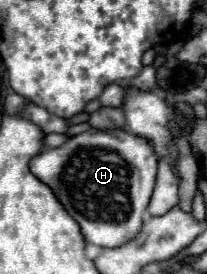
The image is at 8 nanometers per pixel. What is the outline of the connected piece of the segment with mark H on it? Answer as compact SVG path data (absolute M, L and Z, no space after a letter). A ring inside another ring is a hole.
M88 129L64 145L44 149L28 163L34 177L52 189L62 207L80 225L88 243L118 247L140 231L142 215L154 191L158 155L148 139L124 129Z

